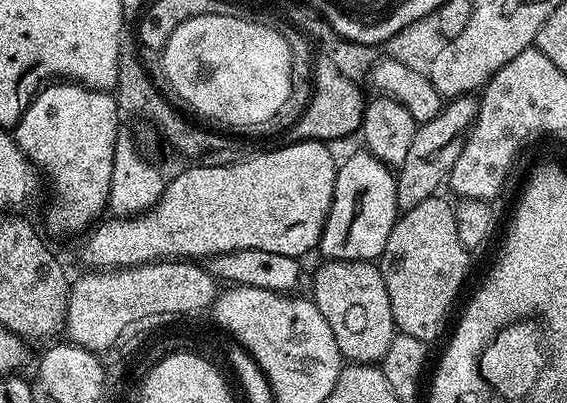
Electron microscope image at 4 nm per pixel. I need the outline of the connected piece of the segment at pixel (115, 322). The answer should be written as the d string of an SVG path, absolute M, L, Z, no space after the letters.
M187 258L156 260L154 264L135 264L131 268L87 270L76 284L74 281L70 285L67 294L66 339L79 348L103 354L106 348L115 348L121 330L129 322L153 314L199 314L202 308L214 305L216 295L215 277L202 263Z

